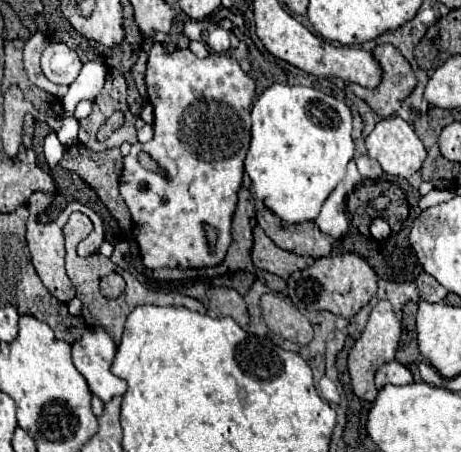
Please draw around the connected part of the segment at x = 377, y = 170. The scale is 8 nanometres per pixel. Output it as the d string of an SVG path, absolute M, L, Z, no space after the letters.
M360 156L356 158L356 164L358 164L358 170L362 174L362 178L368 178L368 180L376 180L382 176L382 168L378 166L376 160L368 158L368 156Z

